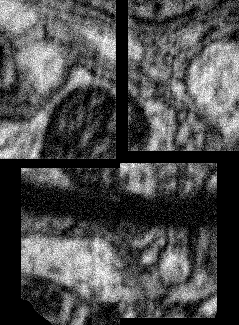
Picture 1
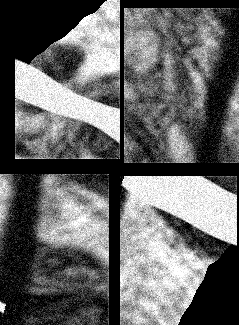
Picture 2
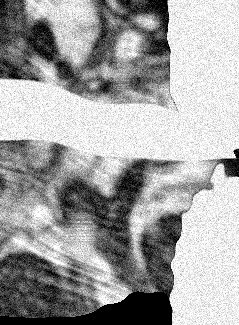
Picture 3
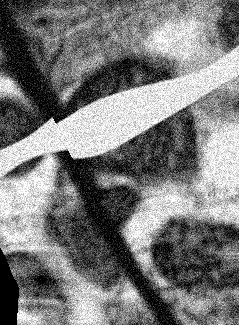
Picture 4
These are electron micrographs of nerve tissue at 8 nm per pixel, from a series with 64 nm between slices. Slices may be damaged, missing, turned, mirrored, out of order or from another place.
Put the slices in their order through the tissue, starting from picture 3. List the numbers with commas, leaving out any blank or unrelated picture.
3, 4, 1, 2

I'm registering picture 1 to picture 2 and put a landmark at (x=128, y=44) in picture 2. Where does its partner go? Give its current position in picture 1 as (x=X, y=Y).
(x=215, y=66)

